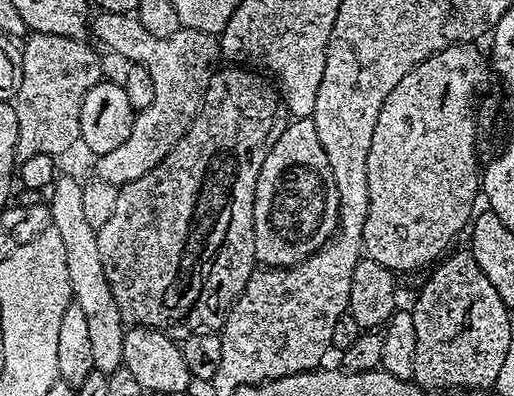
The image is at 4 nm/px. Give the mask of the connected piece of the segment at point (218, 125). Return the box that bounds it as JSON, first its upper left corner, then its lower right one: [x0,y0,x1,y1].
[96,64,281,340]

